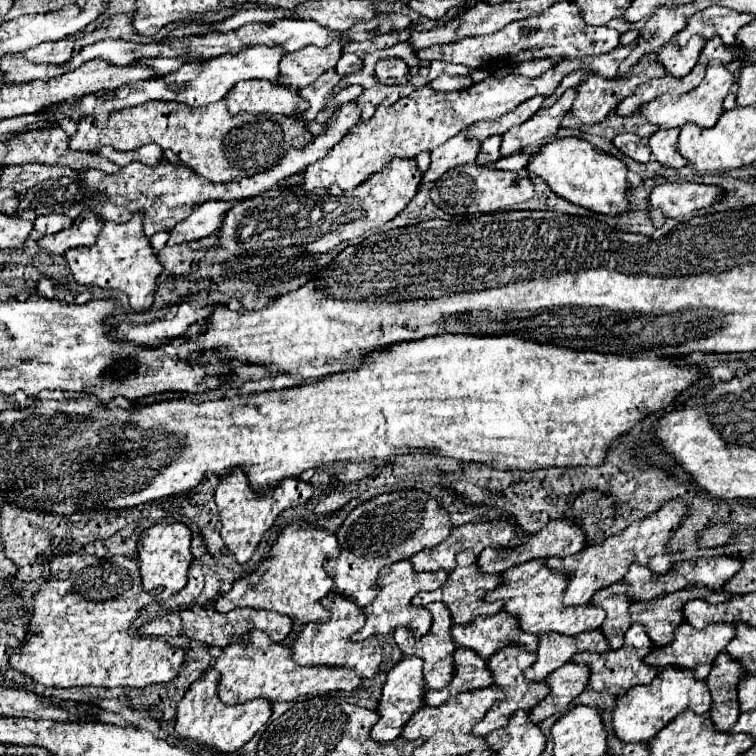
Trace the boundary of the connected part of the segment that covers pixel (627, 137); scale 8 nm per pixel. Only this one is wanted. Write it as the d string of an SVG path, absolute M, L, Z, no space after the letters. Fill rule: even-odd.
M619 134L613 138L613 144L627 154L629 158L637 162L649 162L651 160L651 150L645 138L639 138L637 134Z

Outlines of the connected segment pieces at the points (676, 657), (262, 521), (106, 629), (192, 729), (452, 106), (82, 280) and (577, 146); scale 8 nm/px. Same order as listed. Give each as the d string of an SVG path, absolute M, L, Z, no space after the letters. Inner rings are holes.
M721 622L721 624L709 624L703 630L695 630L689 624L681 624L675 632L675 640L663 648L655 648L653 652L649 652L649 656L645 656L645 664L655 666L655 668L665 668L665 666L681 666L693 672L693 676L697 680L705 680L705 676L709 674L709 666L715 660L715 656L719 652L725 650L725 646L729 644L729 640L735 636L733 626Z
M239 468L235 472L231 472L227 478L223 478L219 482L219 486L215 488L215 504L219 510L221 538L223 538L225 546L233 552L237 562L239 564L247 562L253 556L263 534L273 526L275 518L287 508L305 504L311 498L311 492L313 492L313 486L299 478L285 478L277 488L273 488L269 492L253 492L245 478L245 472Z
M59 554L59 556L51 556L49 560L49 568L51 568L51 574L49 574L49 580L45 580L39 588L37 594L33 594L33 616L31 616L31 622L29 622L29 628L27 628L27 634L25 634L25 640L21 642L19 650L15 648L7 648L9 652L9 668L29 676L31 680L43 684L43 686L57 686L57 688L71 688L71 686L95 686L95 688L143 688L143 686L149 686L149 684L157 684L157 682L169 682L177 676L177 670L183 662L183 650L177 650L173 646L169 646L166 641L160 638L133 636L128 632L129 624L137 618L137 612L147 606L153 596L157 592L145 592L141 588L141 576L139 576L139 568L137 568L137 560L133 558L127 558L127 556L109 556L107 558L97 558L97 556L87 556L87 554Z
M207 670L197 682L193 682L189 686L181 704L177 706L175 732L181 738L193 740L197 744L203 744L203 746L209 746L213 750L227 754L227 752L239 750L243 744L247 744L253 738L255 732L259 732L263 728L263 724L271 716L271 704L267 700L249 700L239 706L227 706L215 696L217 680L219 680L217 672Z
M619 46L615 48L613 52L609 54L601 54L601 56L583 56L583 58L575 58L575 60L565 60L565 62L559 62L555 64L551 70L547 70L545 74L541 74L539 78L525 78L525 76L519 76L519 74L509 74L507 78L503 80L497 80L493 76L485 78L483 82L477 82L473 88L469 90L461 90L461 92L435 92L431 88L419 88L415 92L411 92L409 96L397 100L393 106L377 106L375 114L365 122L361 124L357 130L349 132L345 136L345 140L341 140L341 144L335 144L335 148L329 152L329 156L317 160L317 164L311 164L309 168L305 168L305 182L301 184L305 190L315 190L315 188L329 188L329 186L339 186L341 190L353 190L357 188L369 174L373 172L379 172L385 164L389 164L393 160L393 156L397 154L397 158L413 158L417 156L421 150L435 150L437 146L441 146L443 142L447 142L451 136L459 134L461 130L465 130L469 124L473 122L479 122L479 120L495 120L497 116L503 116L505 112L513 110L515 106L519 106L521 102L533 98L533 96L549 96L555 92L555 88L559 86L561 78L567 76L569 72L573 70L579 70L579 68L589 68L589 70L595 70L599 72L599 76L603 78L619 78L617 74L617 66L621 64L621 60L633 50L633 46Z
M135 212L133 218L129 222L123 222L123 224L107 222L101 236L97 238L97 242L93 246L71 248L69 252L65 252L65 260L71 268L73 280L77 284L125 292L129 296L129 304L135 312L149 310L149 306L153 304L153 294L157 290L155 280L163 270L161 264L157 262L155 252L151 250L147 236L143 234L141 212Z
M555 138L533 156L527 168L535 176L541 176L557 196L577 206L609 216L629 212L631 202L629 202L627 166L619 158L605 154L603 150L591 146L583 138Z

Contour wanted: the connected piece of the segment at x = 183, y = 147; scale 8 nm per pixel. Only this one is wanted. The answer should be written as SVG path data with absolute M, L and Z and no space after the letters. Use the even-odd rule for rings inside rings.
M157 100L119 110L105 122L99 122L93 116L83 116L69 148L95 152L99 146L109 144L115 150L135 150L149 142L173 150L185 166L209 182L235 182L267 168L275 168L289 148L305 148L305 144L311 144L313 134L307 130L305 122L293 116L261 116L247 112L231 116L225 100L195 110L181 102Z

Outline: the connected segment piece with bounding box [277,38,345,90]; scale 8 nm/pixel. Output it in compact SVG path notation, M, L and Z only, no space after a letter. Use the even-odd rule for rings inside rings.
M333 40L333 44L325 48L317 46L305 46L293 54L285 54L281 58L281 76L277 76L277 84L289 84L289 88L305 88L307 84L313 84L319 74L323 74L329 68L335 68L337 60L341 58L341 40Z

